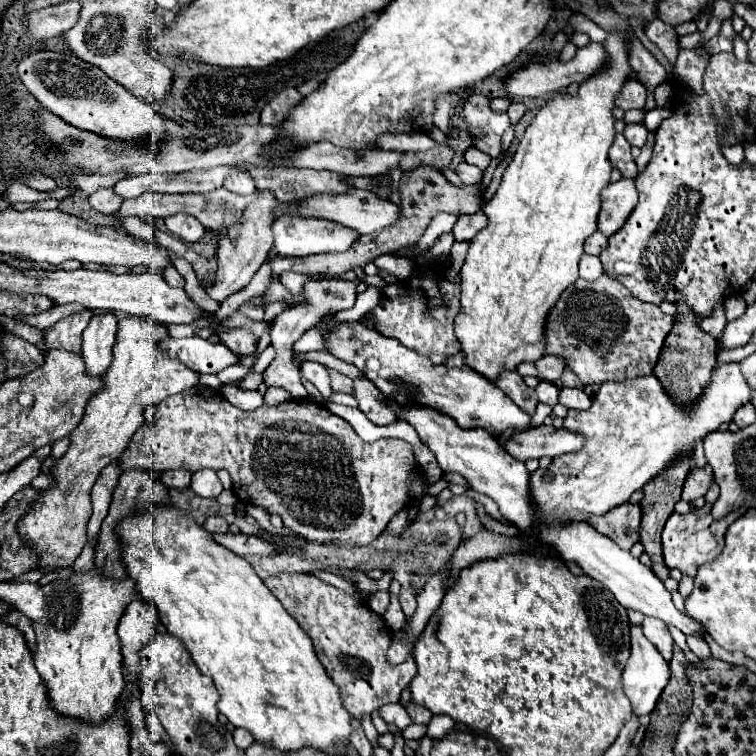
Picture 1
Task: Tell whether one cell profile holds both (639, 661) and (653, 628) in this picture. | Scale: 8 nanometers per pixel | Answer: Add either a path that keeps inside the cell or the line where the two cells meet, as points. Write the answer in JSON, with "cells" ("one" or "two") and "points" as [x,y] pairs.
{"cells":"two","points":[[642,625],[646,638],[656,647],[662,658],[669,663]]}

